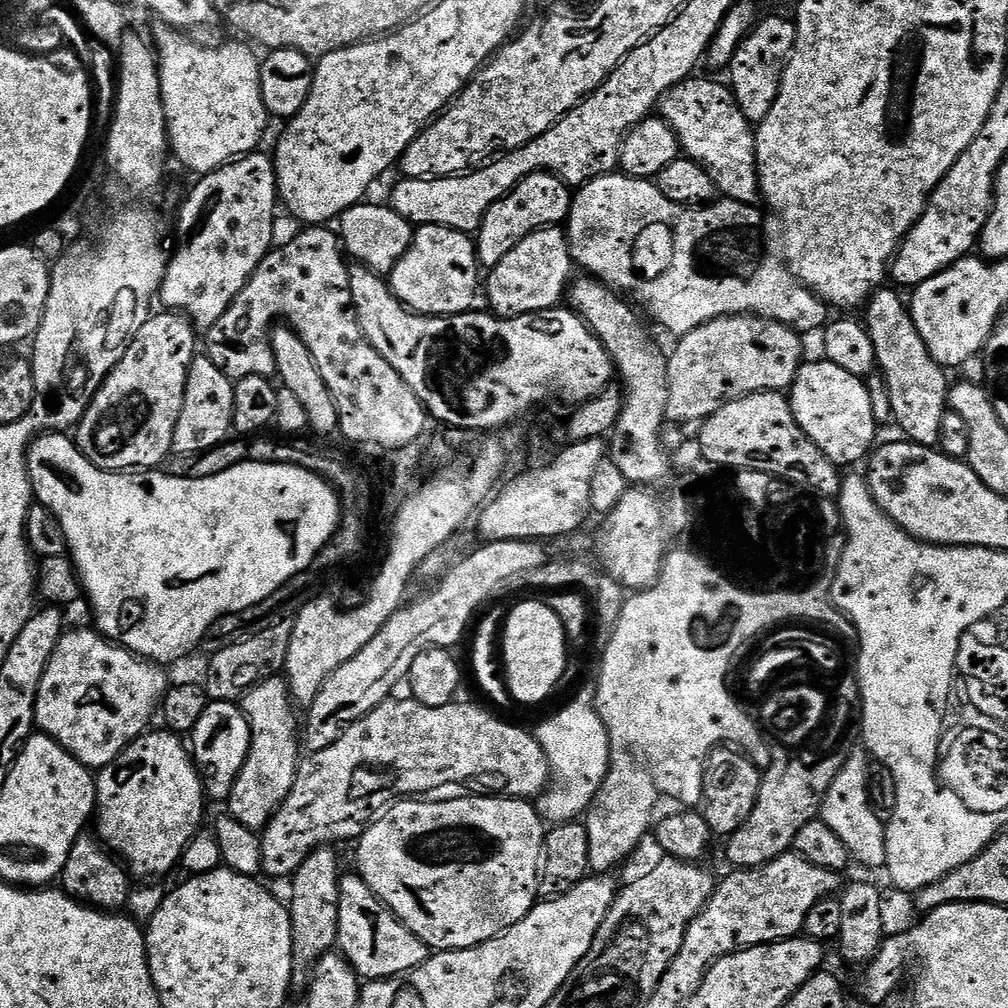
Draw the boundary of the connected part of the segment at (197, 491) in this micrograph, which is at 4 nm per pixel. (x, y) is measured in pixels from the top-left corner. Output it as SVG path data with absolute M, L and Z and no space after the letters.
M49 432L32 441L28 448L28 478L32 482L32 494L39 504L54 514L54 518L58 518L58 526L62 526L62 534L66 534L67 555L71 556L76 565L83 595L92 603L92 612L96 615L95 631L112 643L128 649L137 658L143 658L156 666L169 666L175 660L190 655L203 642L204 635L211 630L215 620L232 616L235 612L236 615L243 614L247 608L260 606L263 600L270 599L279 588L286 587L299 572L307 573L311 569L316 555L330 542L341 522L342 501L337 489L319 472L311 472L309 468L299 468L293 464L247 463L236 464L225 472L213 471L211 474L192 476L171 476L165 470L104 472L84 457L71 435Z

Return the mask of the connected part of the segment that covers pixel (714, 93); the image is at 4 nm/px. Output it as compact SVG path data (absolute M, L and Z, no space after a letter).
M689 78L673 86L660 100L659 115L674 130L683 155L708 171L721 197L755 205L761 194L753 125L742 114L727 83L696 79Z

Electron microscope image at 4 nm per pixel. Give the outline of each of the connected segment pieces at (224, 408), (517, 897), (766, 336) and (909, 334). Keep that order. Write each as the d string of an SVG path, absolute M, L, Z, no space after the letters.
M206 354L197 355L192 361L186 378L186 394L182 402L182 414L178 414L178 426L174 430L172 452L180 456L199 457L216 448L228 435L233 435L234 382Z
M479 794L480 796L456 796L453 800L436 800L440 798L401 798L387 810L379 813L368 825L356 848L358 875L366 885L384 903L414 935L428 945L429 949L452 952L456 948L473 948L482 942L490 942L496 936L503 936L538 903L540 886L540 861L544 854L545 821L540 819L539 811L529 801L519 798L505 798L500 794Z
M745 314L723 316L706 322L690 334L675 341L676 349L668 356L668 411L667 419L683 422L694 418L707 420L726 402L742 398L755 392L784 392L791 389L800 365L805 359L801 333L795 332L777 320L767 320L764 316Z
M884 286L872 293L866 304L868 313L862 316L863 323L874 342L876 366L883 373L886 389L890 394L895 427L900 427L905 437L913 444L936 448L940 443L943 418L950 411L948 407L949 373L926 350L918 326L914 326L909 305L899 296L895 287Z

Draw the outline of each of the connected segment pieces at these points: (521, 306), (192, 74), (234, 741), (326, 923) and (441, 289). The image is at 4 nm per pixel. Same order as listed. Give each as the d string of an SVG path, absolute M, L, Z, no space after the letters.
M563 227L539 228L534 234L522 238L498 266L486 276L488 304L501 318L525 316L527 312L544 312L555 308L565 299L566 289L573 279L574 261L568 249L568 238Z
M167 24L155 27L154 51L160 66L171 155L180 159L182 167L203 174L257 151L270 123L262 102L261 57L255 56L247 43L207 48Z
M209 701L205 713L198 720L198 725L190 733L190 752L201 776L204 793L211 801L213 799L222 804L228 800L234 782L237 781L237 776L249 756L251 741L249 722L243 709L235 701Z
M332 846L315 848L290 878L292 901L286 907L292 919L292 988L296 990L307 989L314 965L337 947L342 870L336 852Z
M422 224L412 233L412 245L390 274L392 293L421 316L457 316L473 311L482 269L476 259L473 237L467 232Z

